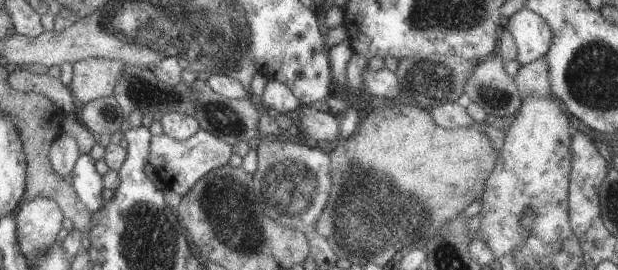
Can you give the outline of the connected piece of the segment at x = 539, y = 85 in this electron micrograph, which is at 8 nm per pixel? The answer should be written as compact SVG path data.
M543 58L521 65L513 79L516 83L516 89L518 89L518 95L522 99L526 99L526 97L551 97L548 66Z

